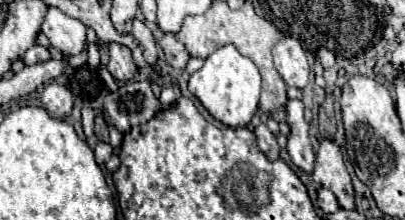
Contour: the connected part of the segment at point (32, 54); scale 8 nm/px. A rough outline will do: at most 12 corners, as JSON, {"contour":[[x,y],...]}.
{"contour":[[33,45],[23,55],[25,65],[49,61],[51,53],[43,45]]}

